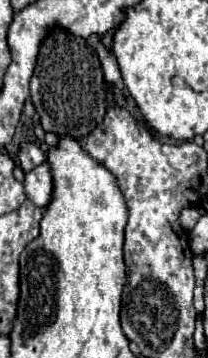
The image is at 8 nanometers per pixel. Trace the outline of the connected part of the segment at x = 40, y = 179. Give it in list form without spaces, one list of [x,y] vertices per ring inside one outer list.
[[[47,161],[35,167],[33,171],[29,171],[25,175],[23,185],[25,185],[27,199],[33,201],[37,207],[45,209],[47,203],[51,201],[51,169],[47,167]]]

